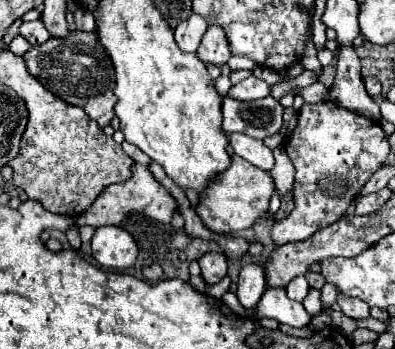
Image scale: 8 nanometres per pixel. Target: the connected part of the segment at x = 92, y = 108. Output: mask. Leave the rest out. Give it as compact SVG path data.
M75 30L69 32L65 38L53 36L39 46L31 46L23 54L23 60L31 76L35 76L43 84L43 88L47 88L51 94L59 96L61 100L73 106L81 106L101 128L113 120L115 116L113 108L117 102L113 94L115 70L105 48L99 46L99 36L95 30L93 32Z

